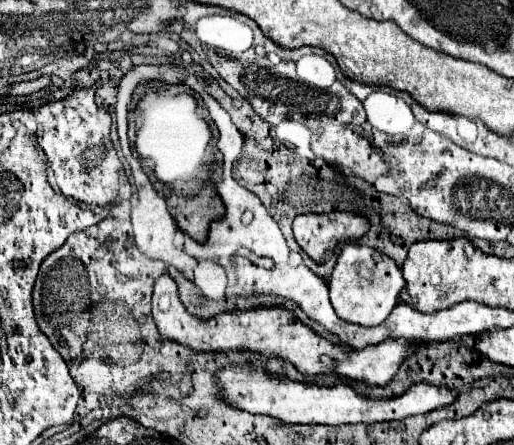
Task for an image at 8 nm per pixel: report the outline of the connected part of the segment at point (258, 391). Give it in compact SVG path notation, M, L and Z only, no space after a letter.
M225 368L219 370L221 394L229 404L253 412L253 414L269 414L283 422L299 422L299 424L353 424L353 422L383 422L383 420L403 420L413 414L425 414L447 406L453 402L455 392L447 388L437 388L431 384L415 384L405 394L393 400L367 400L363 394L357 394L353 388L341 384L335 388L319 388L297 384L287 378L269 376L265 370L253 368Z

